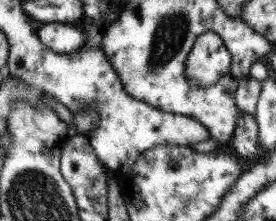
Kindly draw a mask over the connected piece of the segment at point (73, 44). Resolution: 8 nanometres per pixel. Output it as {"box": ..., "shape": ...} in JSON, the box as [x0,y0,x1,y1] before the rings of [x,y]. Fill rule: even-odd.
{"box":[36,23,86,54],"shape":[[[44,23],[36,28],[44,47],[58,54],[72,54],[84,47],[86,42],[86,33],[67,23]]]}

